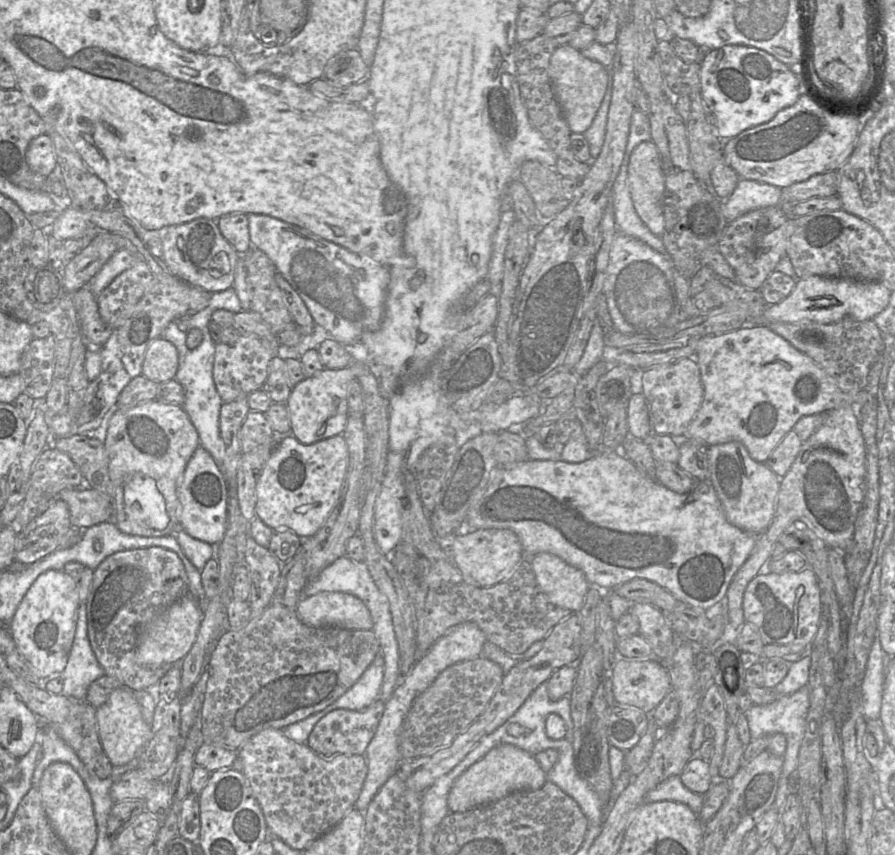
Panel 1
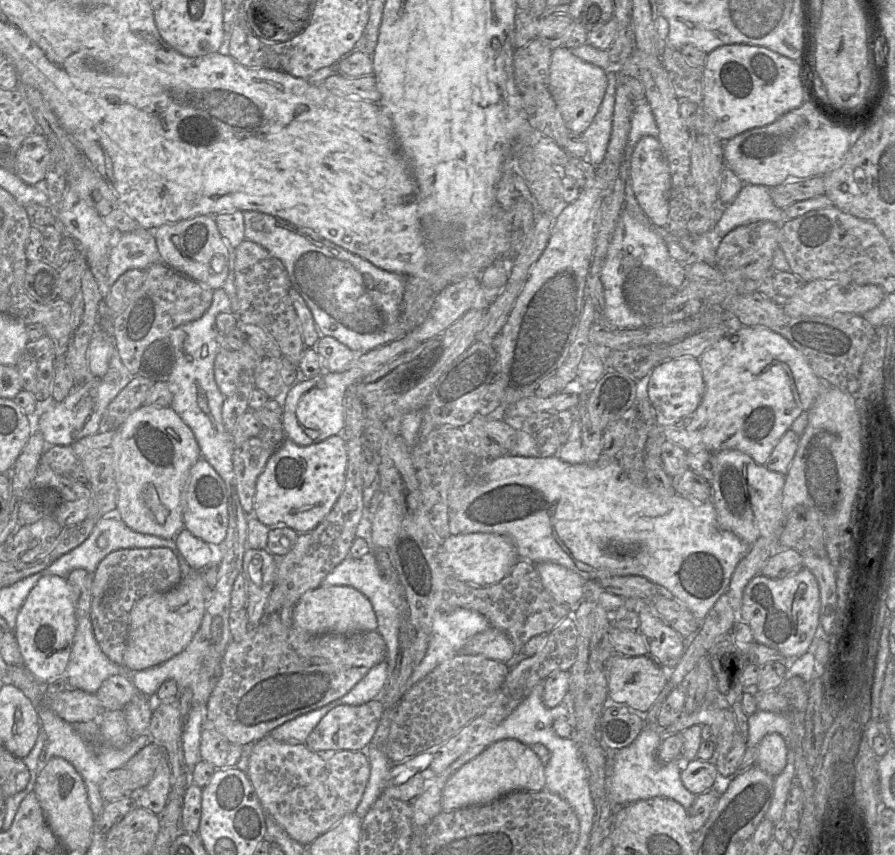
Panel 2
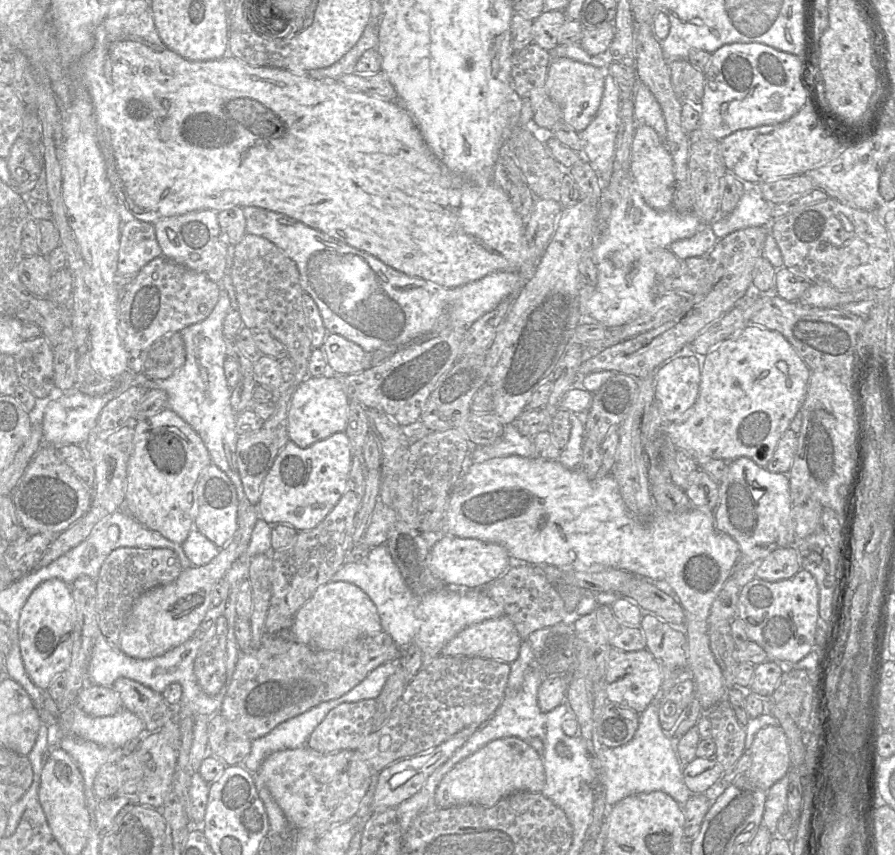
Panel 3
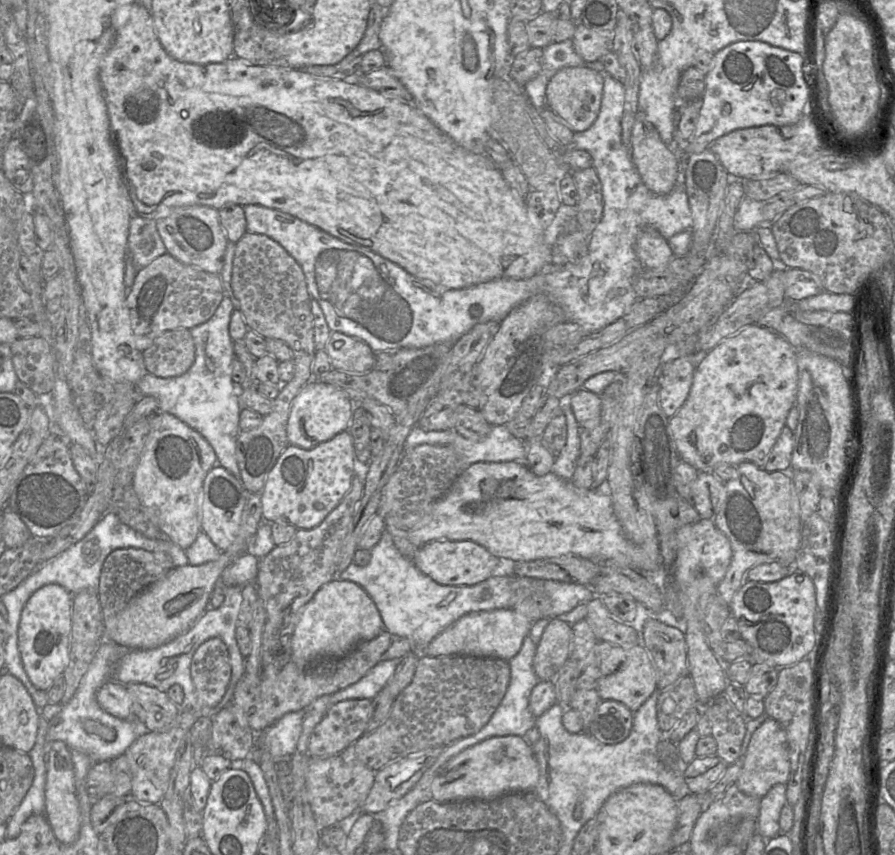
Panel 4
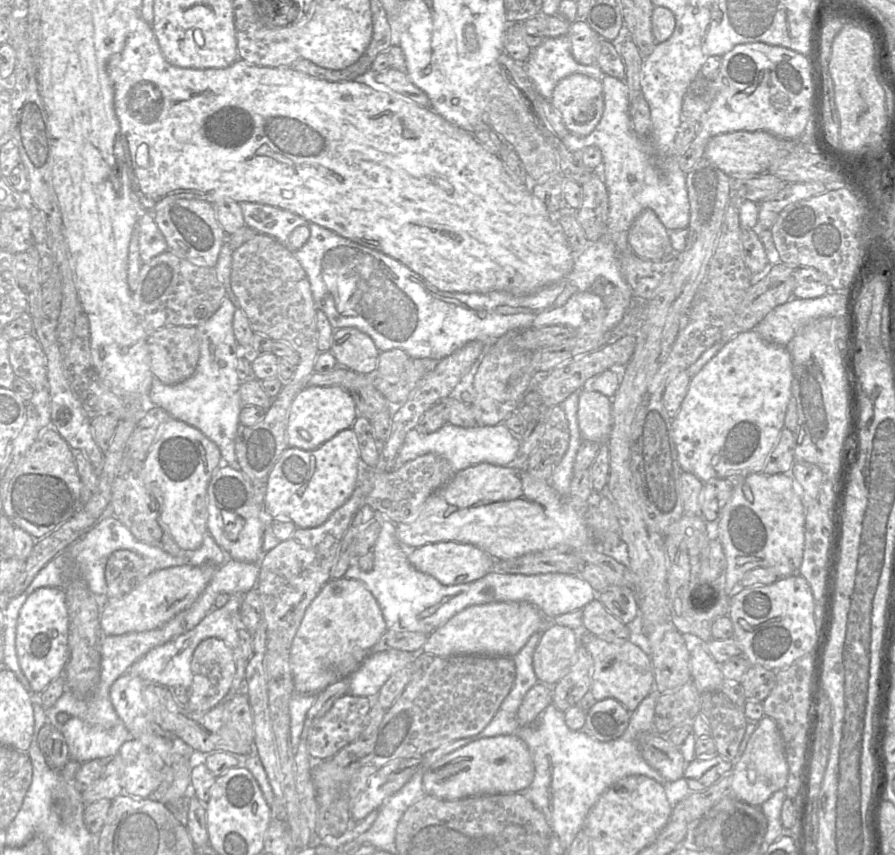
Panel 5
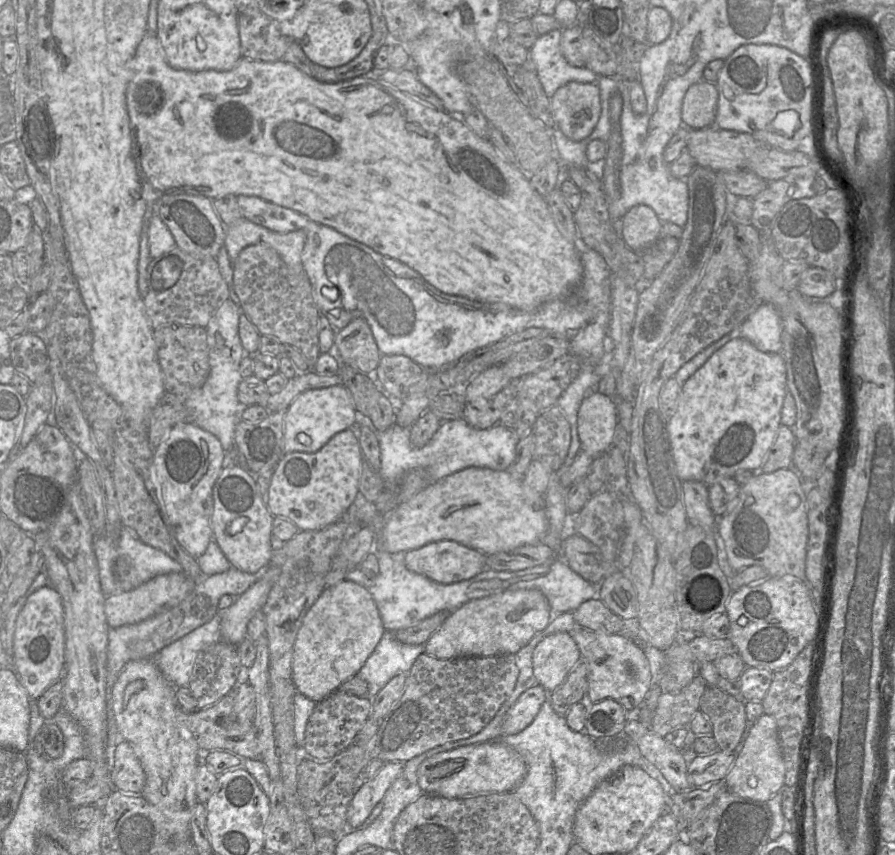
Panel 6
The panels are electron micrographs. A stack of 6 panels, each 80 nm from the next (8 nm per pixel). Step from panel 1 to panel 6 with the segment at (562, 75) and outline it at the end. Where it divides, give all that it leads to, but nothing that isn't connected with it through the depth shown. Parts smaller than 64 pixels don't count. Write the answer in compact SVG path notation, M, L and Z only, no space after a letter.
M569 82L556 90L551 107L558 127L565 136L581 141L591 135L601 115L597 83Z

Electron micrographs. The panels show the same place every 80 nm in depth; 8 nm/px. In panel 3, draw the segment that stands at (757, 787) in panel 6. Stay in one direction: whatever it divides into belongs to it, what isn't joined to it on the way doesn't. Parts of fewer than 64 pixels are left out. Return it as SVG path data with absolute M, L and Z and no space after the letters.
M780 725L760 729L750 747L751 764L743 774L753 785L768 791L791 767L789 746Z

